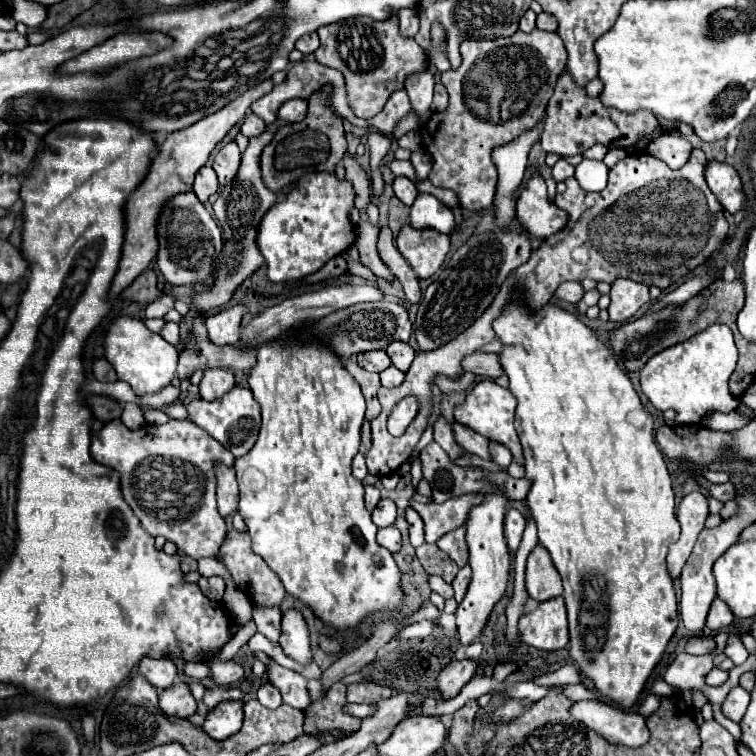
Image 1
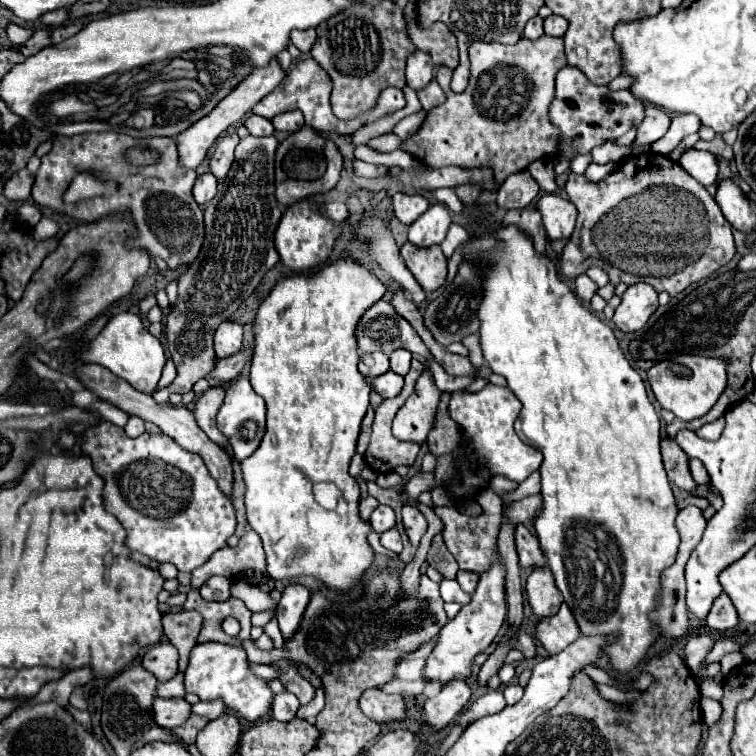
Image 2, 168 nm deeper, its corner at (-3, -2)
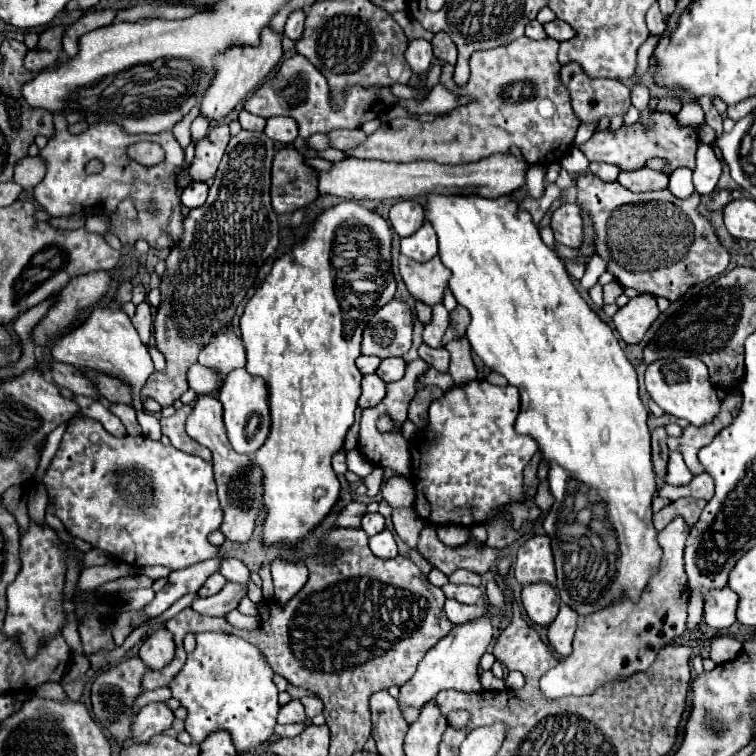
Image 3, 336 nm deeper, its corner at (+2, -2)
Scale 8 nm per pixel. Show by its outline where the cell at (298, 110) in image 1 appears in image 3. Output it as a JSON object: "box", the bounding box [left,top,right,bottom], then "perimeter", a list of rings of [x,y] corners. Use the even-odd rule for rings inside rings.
{"box":[264,118,298,144],"perimeter":[[[270,118],[266,122],[264,134],[274,142],[292,144],[298,138],[298,124],[292,118]]]}

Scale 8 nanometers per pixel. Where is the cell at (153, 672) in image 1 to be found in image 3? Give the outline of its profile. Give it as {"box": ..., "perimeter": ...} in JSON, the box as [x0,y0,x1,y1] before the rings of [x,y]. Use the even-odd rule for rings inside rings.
{"box":[140,628,174,670],"perimeter":[[[166,628],[154,630],[140,646],[140,658],[150,670],[160,670],[168,666],[174,658],[174,640]]]}

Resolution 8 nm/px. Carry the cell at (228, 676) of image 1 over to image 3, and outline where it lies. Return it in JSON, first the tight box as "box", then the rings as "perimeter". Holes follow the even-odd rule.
{"box":[168,632,280,752],"perimeter":[[[204,632],[196,634],[196,650],[188,654],[184,668],[168,686],[188,710],[186,732],[196,744],[216,730],[228,730],[236,750],[242,752],[264,744],[274,732],[280,704],[272,676],[272,668],[250,642],[222,632]]]}

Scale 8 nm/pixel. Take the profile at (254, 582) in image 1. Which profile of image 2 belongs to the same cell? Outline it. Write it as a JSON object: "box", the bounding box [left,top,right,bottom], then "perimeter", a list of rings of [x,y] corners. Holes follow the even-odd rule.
{"box":[191,532,265,588],"perimeter":[[[247,532],[239,538],[235,548],[217,550],[201,568],[191,572],[191,588],[201,588],[211,576],[227,576],[229,580],[237,580],[245,568],[255,568],[257,572],[265,570],[265,552],[261,546],[261,538],[257,532]]]}

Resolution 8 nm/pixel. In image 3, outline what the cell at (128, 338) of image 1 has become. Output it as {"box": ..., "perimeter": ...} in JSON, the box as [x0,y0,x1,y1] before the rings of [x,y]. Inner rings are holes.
{"box":[52,308,162,440],"perimeter":[[[94,308],[86,322],[74,328],[70,334],[64,334],[52,348],[52,356],[58,362],[72,364],[78,368],[92,368],[100,374],[114,376],[130,386],[133,396],[133,407],[136,410],[137,420],[142,428],[142,434],[152,440],[162,437],[159,419],[147,414],[140,400],[140,390],[146,384],[148,376],[154,372],[154,362],[150,358],[148,346],[140,340],[136,328],[132,326],[128,314],[124,310],[112,308]]]}

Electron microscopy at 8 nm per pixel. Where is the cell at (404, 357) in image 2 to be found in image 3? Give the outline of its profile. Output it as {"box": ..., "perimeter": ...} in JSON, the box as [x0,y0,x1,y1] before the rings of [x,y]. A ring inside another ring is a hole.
{"box":[376,358,406,382],"perimeter":[[[384,358],[376,370],[376,374],[380,374],[380,378],[384,378],[384,382],[396,382],[404,376],[404,366],[406,362],[402,358]]]}

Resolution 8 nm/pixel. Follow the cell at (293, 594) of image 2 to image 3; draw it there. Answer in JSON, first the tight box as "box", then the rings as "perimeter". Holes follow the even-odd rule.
{"box":[272,560,308,606],"perimeter":[[[284,560],[272,562],[272,578],[274,578],[274,600],[278,606],[290,602],[306,584],[308,570],[304,564],[290,564]]]}

